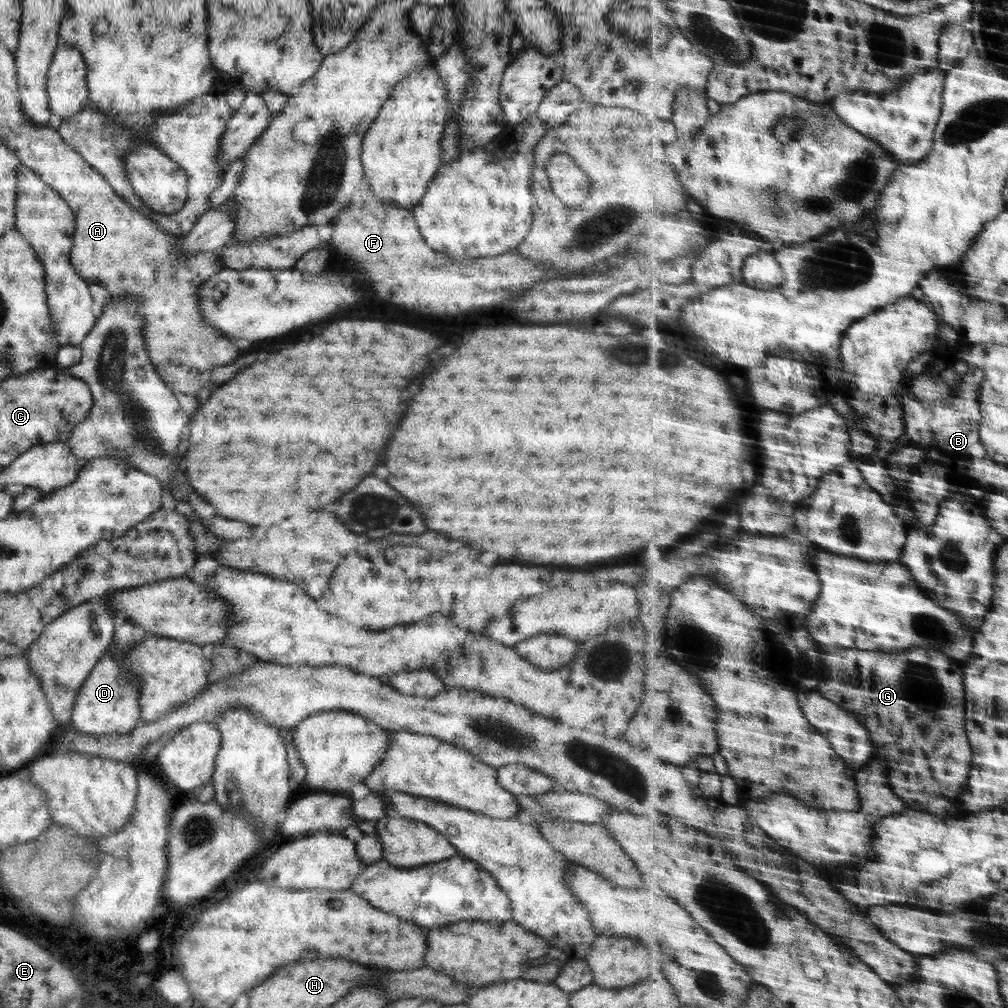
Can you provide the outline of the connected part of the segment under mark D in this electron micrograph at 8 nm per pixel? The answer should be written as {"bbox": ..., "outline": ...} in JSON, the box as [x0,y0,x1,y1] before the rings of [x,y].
{"bbox":[70,619,149,735],"outline":[[[127,619],[119,626],[115,626],[109,646],[97,659],[81,684],[81,688],[76,689],[70,716],[70,724],[74,730],[85,735],[125,735],[139,725],[139,681],[137,677],[122,669],[116,655],[125,652],[134,642],[143,640],[147,634],[149,633]]]}

